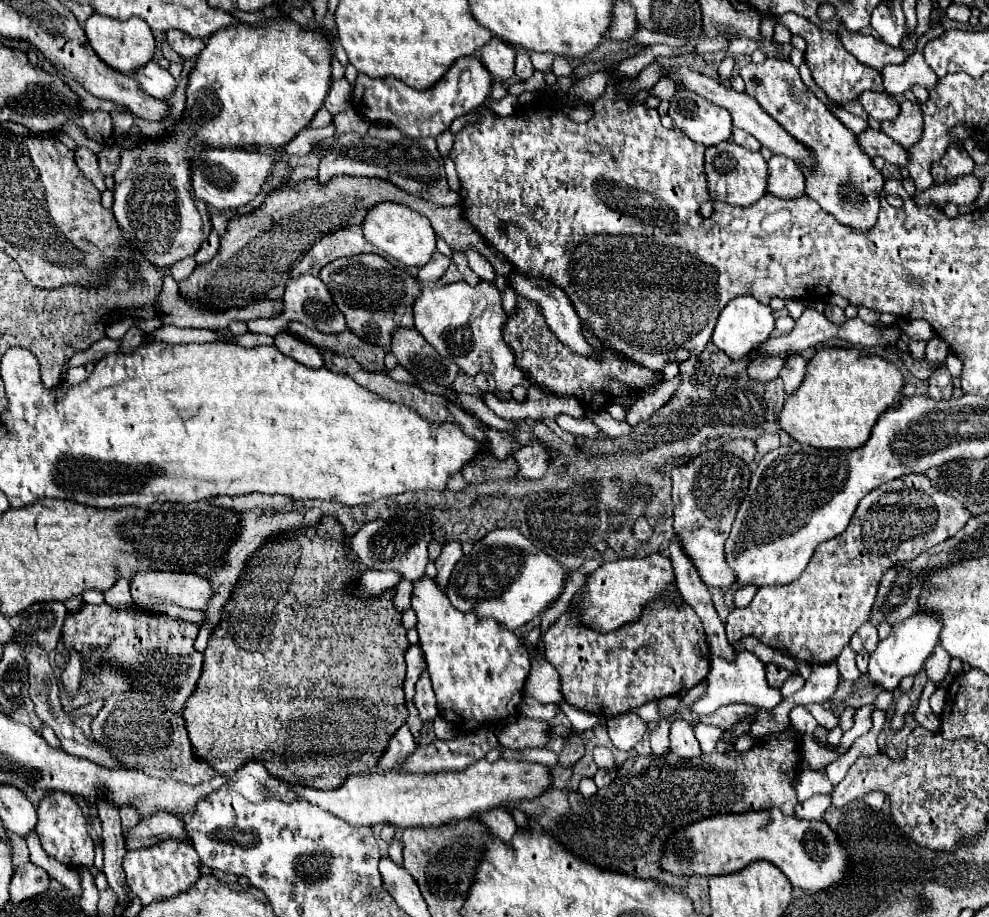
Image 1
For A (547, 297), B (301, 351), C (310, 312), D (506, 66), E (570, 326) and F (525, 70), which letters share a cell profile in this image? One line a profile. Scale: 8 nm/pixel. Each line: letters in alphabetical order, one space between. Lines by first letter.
A E
B
C
D
F

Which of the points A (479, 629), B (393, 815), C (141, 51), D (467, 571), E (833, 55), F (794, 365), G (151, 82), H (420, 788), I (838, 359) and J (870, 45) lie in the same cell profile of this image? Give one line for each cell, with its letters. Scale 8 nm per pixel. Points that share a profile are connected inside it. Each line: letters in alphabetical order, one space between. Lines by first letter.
A
B H
C
D
E
F
G
I
J

